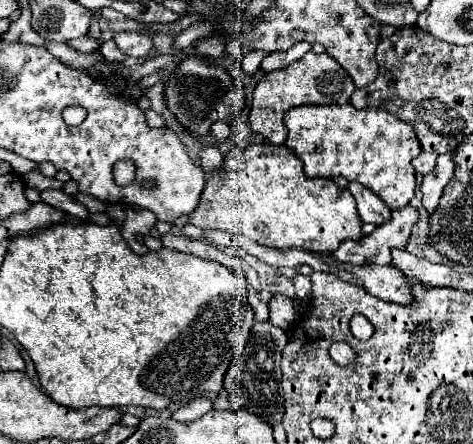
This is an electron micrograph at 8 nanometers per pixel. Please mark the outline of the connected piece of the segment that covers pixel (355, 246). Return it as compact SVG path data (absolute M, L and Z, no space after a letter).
M406 206L404 210L392 212L392 218L378 226L372 234L364 236L360 242L342 242L340 248L332 254L332 260L350 264L350 266L366 266L380 264L388 266L392 248L406 248L410 238L410 228L418 220L418 210L414 206Z

